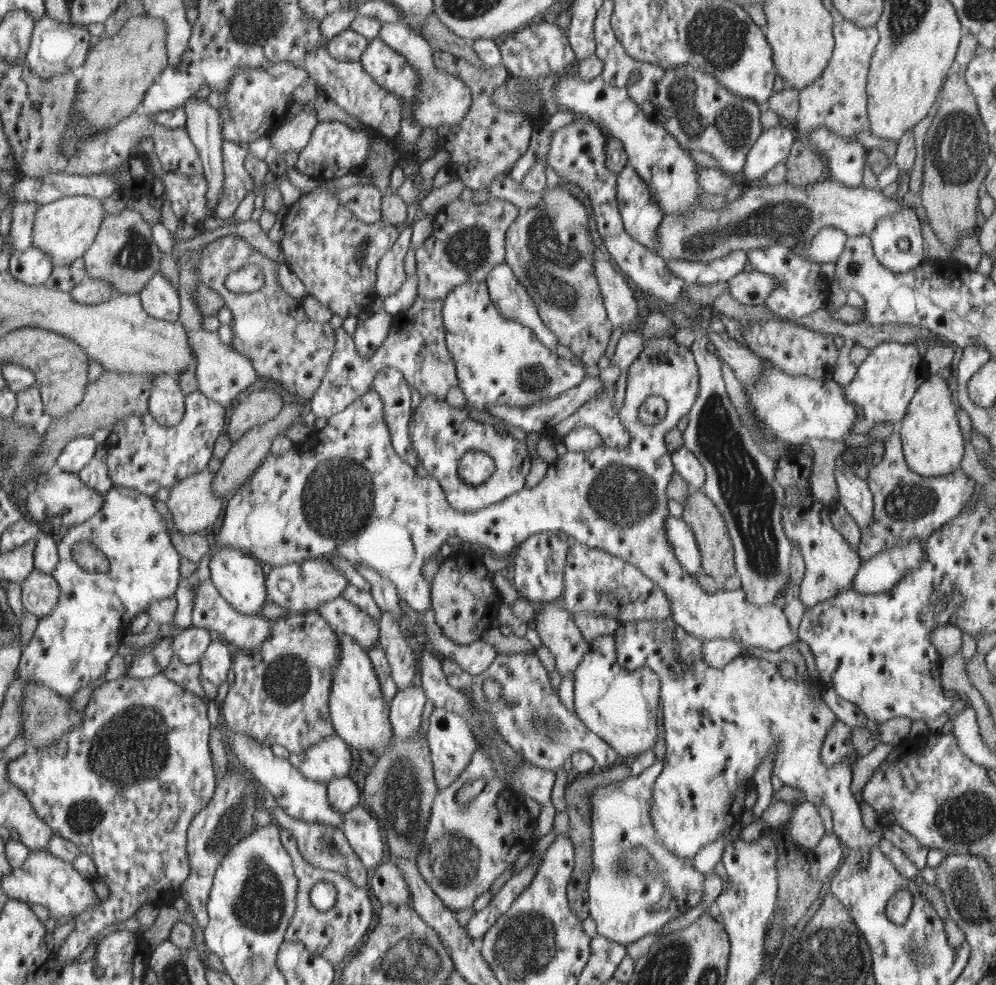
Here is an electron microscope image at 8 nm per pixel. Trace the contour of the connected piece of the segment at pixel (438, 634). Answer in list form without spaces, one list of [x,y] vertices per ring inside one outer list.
[[[432,607],[428,611],[422,612],[422,614],[422,620],[419,623],[426,626],[428,640],[430,640],[430,644],[436,652],[440,652],[444,658],[454,660],[456,665],[472,675],[480,674],[491,666],[494,657],[498,655],[494,646],[490,646],[482,640],[466,645],[456,643],[450,637],[444,635],[443,629],[436,623]]]

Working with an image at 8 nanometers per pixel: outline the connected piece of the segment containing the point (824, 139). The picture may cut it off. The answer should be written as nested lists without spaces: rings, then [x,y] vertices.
[[[828,127],[808,132],[810,142],[828,158],[827,176],[850,188],[862,186],[868,149],[858,140],[846,141]]]

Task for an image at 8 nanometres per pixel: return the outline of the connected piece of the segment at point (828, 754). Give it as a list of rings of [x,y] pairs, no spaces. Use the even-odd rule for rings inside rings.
[[[838,720],[828,731],[821,749],[822,763],[826,763],[829,768],[835,766],[836,762],[848,758],[848,763],[856,764],[857,754],[851,742],[851,727]]]

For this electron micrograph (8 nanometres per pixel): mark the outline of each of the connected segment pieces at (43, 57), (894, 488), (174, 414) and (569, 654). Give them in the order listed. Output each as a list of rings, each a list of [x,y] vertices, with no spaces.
[[[47,14],[35,20],[34,24],[31,43],[24,59],[32,68],[32,72],[36,72],[44,80],[50,80],[58,74],[72,72],[87,59],[93,38],[83,26],[76,26],[72,20],[70,24],[64,24],[50,18]]]
[[[897,428],[884,440],[882,458],[867,472],[867,484],[873,494],[873,516],[861,534],[858,554],[864,560],[912,540],[926,540],[934,531],[955,518],[968,499],[975,496],[976,482],[963,470],[947,475],[924,477],[908,469]]]
[[[159,374],[151,380],[151,385],[148,414],[161,424],[166,420],[180,422],[184,416],[184,393],[178,376]]]
[[[542,601],[537,603],[535,619],[543,649],[549,650],[556,658],[556,670],[563,677],[574,675],[591,645],[576,628],[570,612],[557,601]]]

